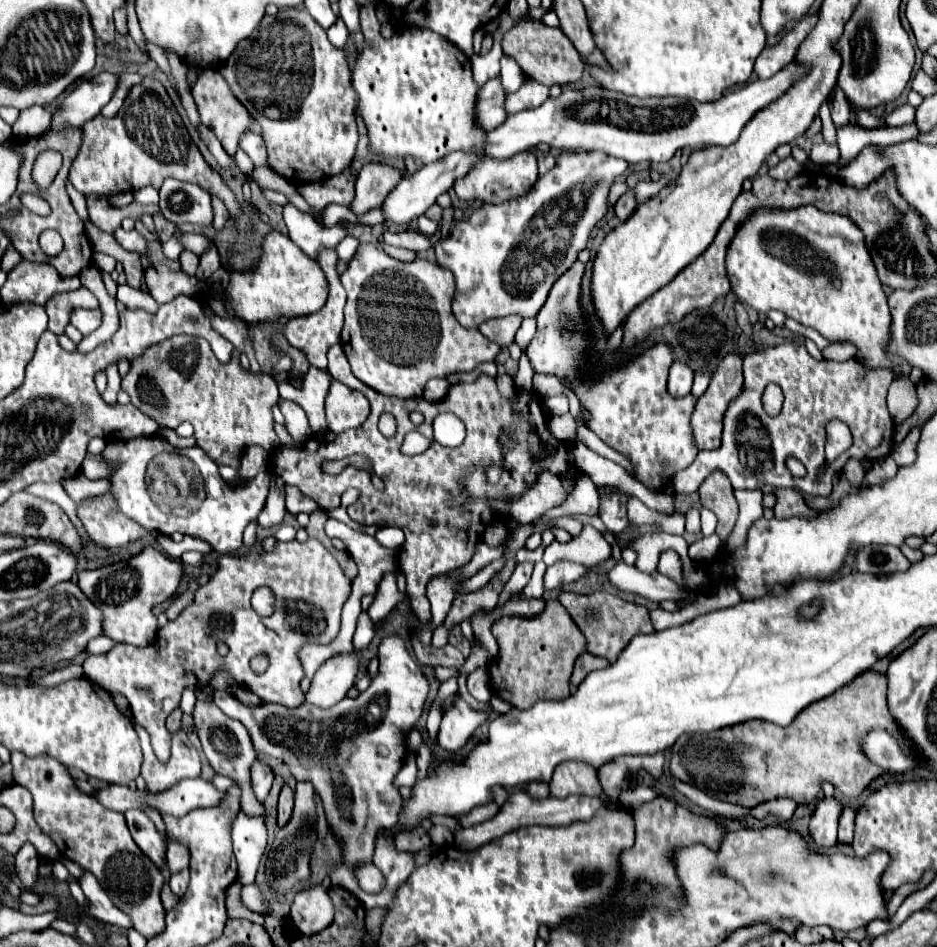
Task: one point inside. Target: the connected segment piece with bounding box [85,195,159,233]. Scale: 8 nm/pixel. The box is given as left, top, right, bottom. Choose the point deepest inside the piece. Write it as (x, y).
(108, 218)

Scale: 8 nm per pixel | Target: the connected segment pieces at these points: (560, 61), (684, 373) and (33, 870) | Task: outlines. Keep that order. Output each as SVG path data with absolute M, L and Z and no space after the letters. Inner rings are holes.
M533 19L519 23L509 33L505 33L501 45L503 45L503 53L513 57L519 63L525 77L535 79L547 87L575 83L581 79L583 69L585 69L583 57L579 55L579 51L573 47L569 37L565 37L565 33L561 29L545 27Z
M675 361L669 371L669 393L673 397L689 395L691 385L693 385L693 369L683 361Z
M31 843L23 845L21 851L15 855L15 875L19 877L21 885L25 889L33 889L37 881L37 867L39 867L39 855Z

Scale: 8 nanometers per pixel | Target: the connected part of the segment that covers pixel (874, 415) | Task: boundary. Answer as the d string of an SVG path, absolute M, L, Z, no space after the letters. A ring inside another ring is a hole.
M785 343L767 349L765 353L747 355L743 359L743 375L743 391L729 403L723 417L721 447L709 453L699 453L691 467L679 471L673 477L675 493L695 493L699 485L717 469L729 477L733 489L757 489L759 481L759 485L791 487L813 497L829 497L833 473L839 473L849 459L875 461L889 455L895 425L887 411L887 389L893 381L893 375L887 369L865 373L861 363L855 359L847 359L843 363L825 359L815 361L807 353L805 345ZM769 383L777 383L785 393L783 411L777 417L769 417L761 407L761 395ZM747 411L759 417L761 425L747 425ZM833 417L841 419L851 429L853 445L833 463L827 463L823 451L825 425ZM787 457L797 457L807 467L807 477L793 477L785 467Z

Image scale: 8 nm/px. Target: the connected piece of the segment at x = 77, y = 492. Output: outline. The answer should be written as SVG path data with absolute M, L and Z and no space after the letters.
M79 474L61 481L61 485L77 504L90 496L97 496L109 491L110 484L107 480L89 480Z

